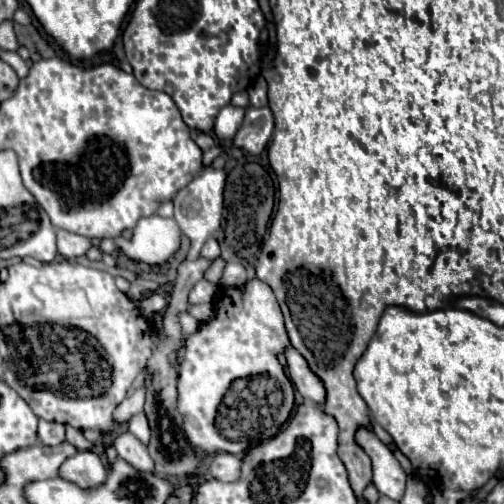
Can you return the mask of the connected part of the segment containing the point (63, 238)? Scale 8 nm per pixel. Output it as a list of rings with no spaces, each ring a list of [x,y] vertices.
[[[60,229],[58,231],[58,253],[66,259],[74,259],[74,257],[82,257],[86,255],[86,251],[92,247],[92,241],[88,237],[70,233]]]

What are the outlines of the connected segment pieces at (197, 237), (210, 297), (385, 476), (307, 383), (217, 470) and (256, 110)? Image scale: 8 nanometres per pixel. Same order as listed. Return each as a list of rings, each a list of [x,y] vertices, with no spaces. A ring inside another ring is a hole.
[[[206,167],[202,175],[192,179],[174,199],[174,219],[180,225],[182,233],[192,241],[192,251],[200,251],[206,239],[220,227],[222,221],[222,193],[224,193],[224,175],[222,169]]]
[[[202,279],[202,281],[198,281],[198,283],[192,287],[192,291],[190,291],[190,295],[188,295],[188,303],[190,303],[190,305],[212,303],[212,301],[214,301],[214,295],[216,295],[216,289],[218,289],[218,285]]]
[[[358,427],[354,439],[372,459],[372,483],[376,485],[376,489],[382,495],[400,501],[406,487],[406,473],[394,453],[368,427]]]
[[[288,349],[286,351],[286,361],[288,361],[288,377],[294,383],[296,391],[316,403],[316,405],[324,405],[326,401],[326,389],[322,379],[308,367],[308,361],[296,351],[296,349]]]
[[[216,453],[210,463],[210,473],[220,481],[236,481],[240,479],[242,457],[232,453]]]
[[[268,105],[266,107],[248,107],[244,123],[234,137],[234,145],[252,155],[258,155],[264,151],[268,139],[272,137],[272,131],[274,131],[272,109]]]

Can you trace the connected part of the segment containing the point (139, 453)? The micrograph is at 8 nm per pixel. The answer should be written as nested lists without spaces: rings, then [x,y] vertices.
[[[122,431],[116,439],[114,439],[114,447],[118,451],[118,455],[132,463],[136,469],[140,471],[154,471],[154,463],[148,455],[148,449],[130,433],[130,431]]]

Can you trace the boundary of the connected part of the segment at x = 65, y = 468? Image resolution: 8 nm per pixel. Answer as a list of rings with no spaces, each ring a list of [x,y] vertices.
[[[78,451],[60,465],[58,477],[72,481],[80,487],[94,487],[104,483],[106,467],[94,451]]]

